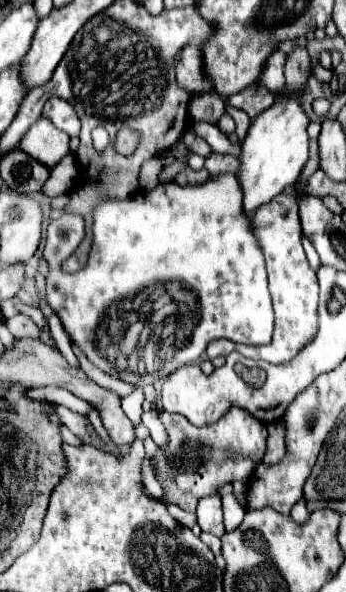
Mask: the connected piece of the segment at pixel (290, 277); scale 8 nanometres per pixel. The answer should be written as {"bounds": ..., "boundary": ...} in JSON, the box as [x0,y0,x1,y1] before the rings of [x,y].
{"bounds":[207,192,319,364],"boundary":[[[281,192],[279,196],[275,196],[275,200],[259,206],[253,214],[253,234],[261,242],[269,272],[269,290],[275,312],[273,340],[265,346],[241,346],[231,340],[213,340],[207,346],[207,356],[209,360],[213,360],[215,356],[229,356],[233,350],[237,350],[239,354],[253,360],[287,364],[313,340],[317,332],[317,304],[319,304],[317,276],[315,270],[311,270],[301,246],[301,224],[295,196]]]}

